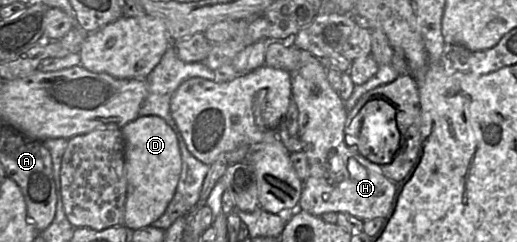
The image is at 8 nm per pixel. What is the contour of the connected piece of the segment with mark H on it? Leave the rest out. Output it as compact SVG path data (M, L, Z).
M310 52L300 53L301 67L291 73L291 92L296 90L296 81L303 80L306 87L312 88L315 101L320 101L328 124L319 125L318 136L302 135L299 140L307 157L309 176L303 182L299 209L315 216L327 212L349 213L362 221L374 218L384 218L383 224L388 224L395 208L391 209L397 182L387 179L381 166L363 157L356 147L347 145L345 141L345 124L348 111L345 102L338 92L332 89L327 80L326 71L321 60Z

